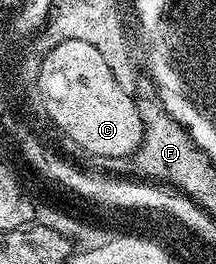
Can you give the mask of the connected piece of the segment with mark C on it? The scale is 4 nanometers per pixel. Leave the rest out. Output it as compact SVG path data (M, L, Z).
M60 40L52 52L38 61L39 94L49 118L67 128L78 144L88 144L91 152L112 152L116 158L130 157L142 142L144 117L139 116L132 93L113 78L105 58L89 42Z

